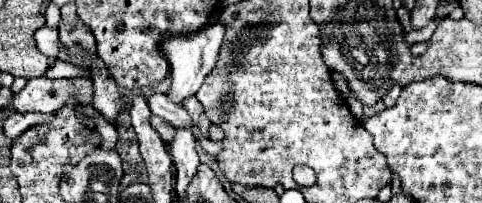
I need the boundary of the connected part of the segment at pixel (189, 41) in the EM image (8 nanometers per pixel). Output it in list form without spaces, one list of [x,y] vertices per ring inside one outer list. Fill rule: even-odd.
[[[218,20],[214,24],[210,24],[208,28],[192,34],[192,36],[166,36],[160,44],[162,54],[166,56],[168,64],[170,64],[170,78],[172,78],[172,86],[168,92],[168,98],[176,104],[182,104],[184,98],[194,96],[198,92],[198,88],[202,86],[204,78],[210,74],[210,70],[214,68],[216,60],[218,60],[218,52],[224,40],[224,20]]]

